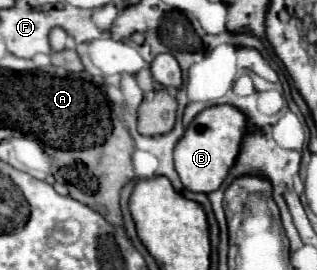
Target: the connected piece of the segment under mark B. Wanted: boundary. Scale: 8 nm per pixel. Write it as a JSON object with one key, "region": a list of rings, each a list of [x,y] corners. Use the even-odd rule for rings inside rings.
{"region":[[[211,106],[205,108],[185,130],[185,136],[175,146],[175,170],[183,186],[191,192],[215,192],[225,182],[229,170],[239,156],[239,142],[243,142],[243,126],[247,126],[247,114],[235,110],[235,106]]]}

